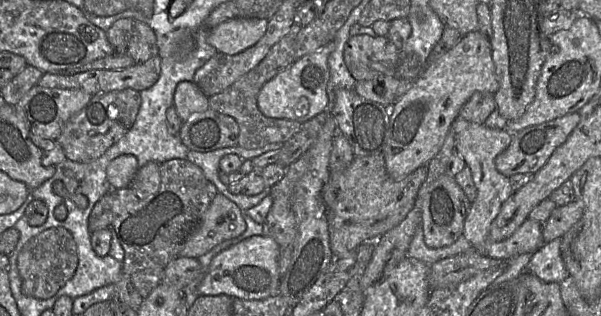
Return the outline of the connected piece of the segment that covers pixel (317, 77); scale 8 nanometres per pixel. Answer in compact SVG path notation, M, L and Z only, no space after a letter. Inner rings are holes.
M334 40L319 50L295 60L264 84L258 95L258 108L269 118L301 122L312 119L328 109L327 84L330 79L328 57L334 50Z

